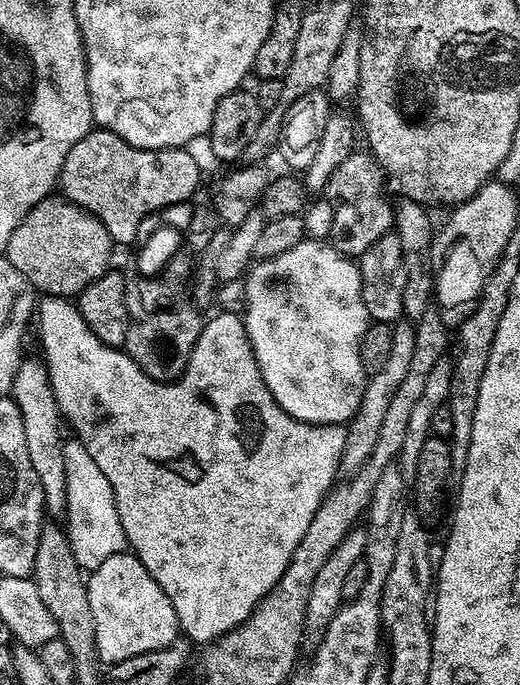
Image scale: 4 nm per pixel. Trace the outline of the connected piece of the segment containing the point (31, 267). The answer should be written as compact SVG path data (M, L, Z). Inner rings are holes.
M53 194L38 202L28 211L26 218L22 218L14 234L10 234L10 242L3 255L10 262L10 266L14 266L14 270L18 270L32 283L37 293L44 296L76 298L82 289L90 286L90 282L102 278L102 274L109 271L112 248L114 249L114 241L97 216L72 204L64 199L63 195Z

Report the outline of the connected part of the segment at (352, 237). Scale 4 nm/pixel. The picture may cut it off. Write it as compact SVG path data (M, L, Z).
M353 150L349 153L346 160L334 170L334 174L330 174L330 182L326 189L326 199L330 202L330 206L334 206L334 230L330 243L342 255L353 258L358 258L366 250L370 250L370 246L374 246L374 242L378 242L378 238L382 238L394 228L394 204L391 199L388 201L388 192L384 189L386 173L371 151L360 151Z

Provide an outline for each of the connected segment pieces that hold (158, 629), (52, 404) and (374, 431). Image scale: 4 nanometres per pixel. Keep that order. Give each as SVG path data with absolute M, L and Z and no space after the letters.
M131 551L106 558L102 566L91 569L86 583L90 614L94 614L96 655L103 663L105 660L105 665L111 666L150 650L162 650L181 635L170 598L166 598L162 586L154 582L146 566Z
M28 357L21 359L19 369L15 372L10 396L18 406L18 410L22 410L26 450L30 453L30 463L34 465L34 474L38 474L38 482L42 486L45 513L52 518L63 517L66 510L66 464L64 458L66 428L62 423L57 399L54 398L47 365L37 357L36 359Z
M400 322L393 327L390 354L386 357L386 366L382 366L382 370L371 373L367 377L360 411L355 412L346 425L348 433L346 434L346 446L340 458L339 471L341 473L351 474L359 470L374 450L374 442L378 442L378 433L382 430L382 421L387 408L390 407L390 401L393 400L398 386L402 386L402 378L406 378L406 370L410 370L410 358L414 358L415 333L415 327L408 322Z

